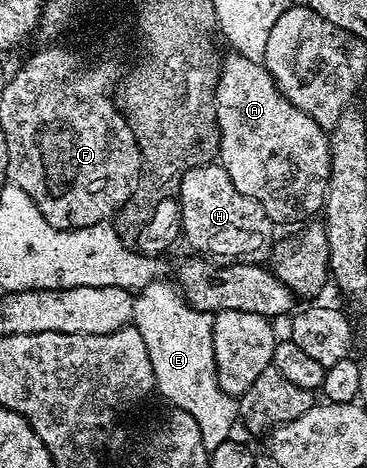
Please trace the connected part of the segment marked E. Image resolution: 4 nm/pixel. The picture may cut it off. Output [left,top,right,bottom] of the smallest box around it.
[132,282,240,452]

